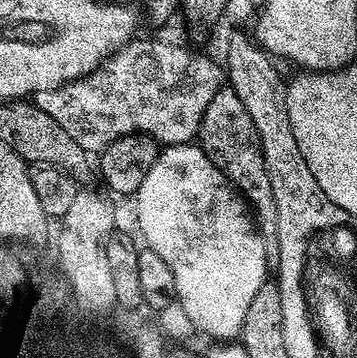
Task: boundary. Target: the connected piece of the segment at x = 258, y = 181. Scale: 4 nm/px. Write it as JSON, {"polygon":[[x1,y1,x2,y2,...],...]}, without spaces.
{"polygon":[[230,87,220,89,214,99,210,99,210,107,206,107,206,115,200,124,198,144,204,154,226,174,232,186,250,206,258,222,261,237,275,238,274,191,270,191,270,175,266,171,260,140,254,131,250,115,246,115,246,107,242,107,242,99,238,99,238,95]]}

